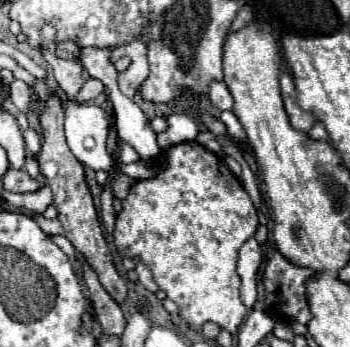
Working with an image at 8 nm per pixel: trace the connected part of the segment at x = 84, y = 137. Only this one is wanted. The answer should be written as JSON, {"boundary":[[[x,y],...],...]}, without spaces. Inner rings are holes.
{"boundary":[[[91,103],[65,105],[65,137],[71,153],[89,169],[107,171],[113,157],[105,151],[109,111]]]}

